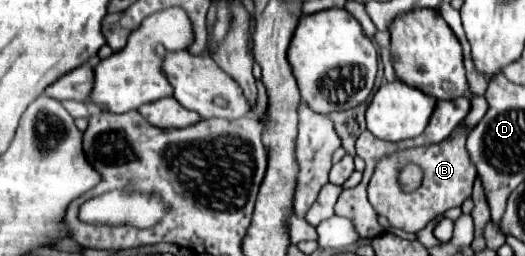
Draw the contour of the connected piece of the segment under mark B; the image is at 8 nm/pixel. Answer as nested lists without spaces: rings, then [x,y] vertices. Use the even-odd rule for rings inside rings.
[[[460,124],[440,144],[408,148],[408,154],[406,154],[408,164],[420,166],[423,172],[422,184],[412,192],[402,190],[398,178],[392,176],[392,156],[384,156],[376,164],[372,180],[368,184],[368,200],[374,206],[374,210],[380,216],[386,216],[394,228],[402,228],[404,232],[420,232],[430,220],[434,220],[448,208],[462,206],[462,202],[470,198],[472,184],[476,179],[476,166],[470,160],[470,154],[466,150],[468,134],[470,134],[470,128]]]

